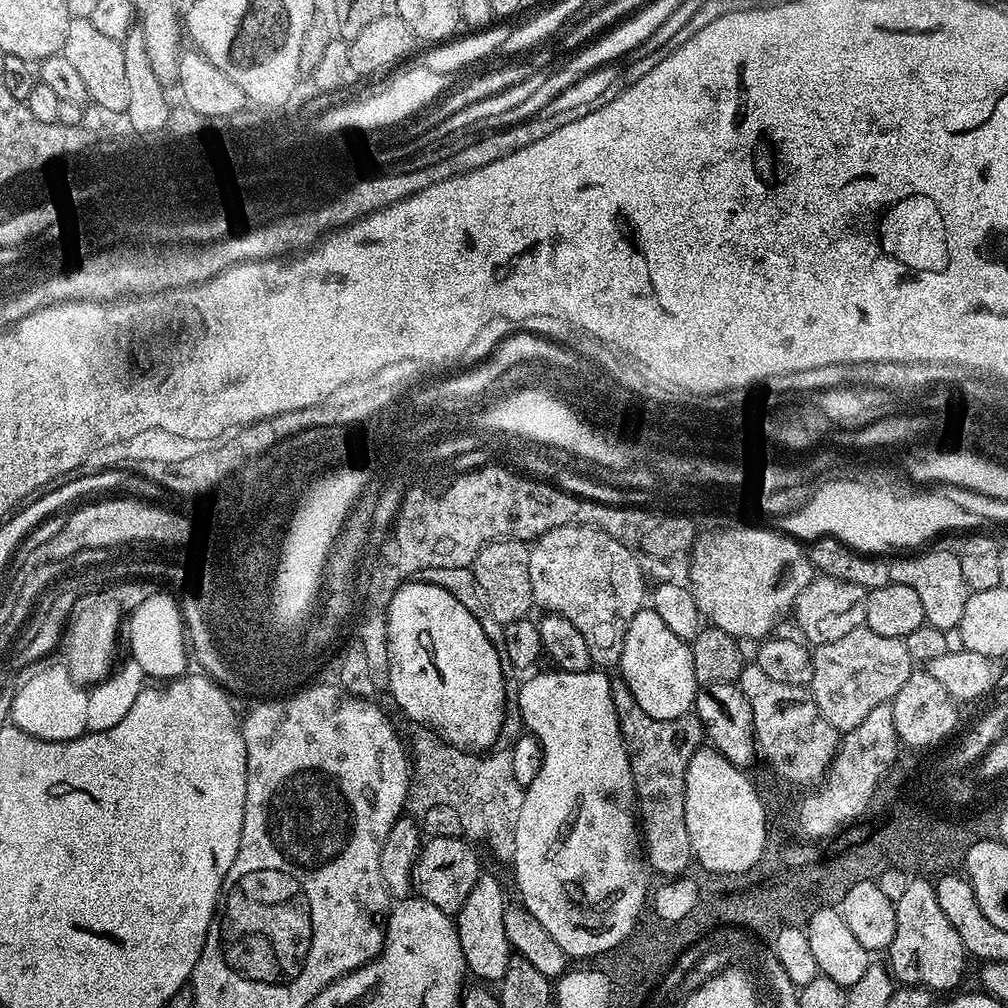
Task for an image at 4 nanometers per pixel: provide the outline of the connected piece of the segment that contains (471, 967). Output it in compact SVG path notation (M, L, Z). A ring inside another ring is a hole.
M482 874L478 882L474 882L474 890L470 890L466 902L462 902L462 910L454 917L465 969L480 979L477 981L498 982L506 974L506 966L514 954L512 947L508 945L506 926L502 923L505 907L503 886L494 877Z

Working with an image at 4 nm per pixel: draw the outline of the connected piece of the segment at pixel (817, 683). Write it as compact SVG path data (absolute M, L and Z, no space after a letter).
M865 626L850 630L850 634L835 642L815 645L810 691L820 716L843 734L865 721L874 706L891 702L912 671L914 662L903 640L874 634L874 630Z

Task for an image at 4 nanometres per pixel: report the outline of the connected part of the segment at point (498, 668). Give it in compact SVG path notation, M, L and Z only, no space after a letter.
M412 578L405 582L397 590L388 608L388 644L392 647L392 660L386 665L386 676L388 672L388 688L392 691L392 700L409 716L416 720L417 725L431 728L433 732L440 734L440 739L452 744L455 748L463 748L465 752L480 754L491 749L496 739L501 739L500 727L503 724L504 714L504 678L502 666L500 665L500 652L496 651L490 639L483 633L482 626L475 620L473 614L466 610L462 603L454 598L454 594L448 593L438 585L428 584L419 578Z

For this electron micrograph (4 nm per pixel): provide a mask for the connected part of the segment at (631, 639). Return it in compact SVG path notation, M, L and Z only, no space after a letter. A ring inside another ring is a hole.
M645 606L640 609L638 614L630 622L626 630L626 642L622 642L622 654L618 665L619 675L630 686L638 706L650 714L650 718L659 720L677 720L680 716L689 715L693 711L696 703L696 675L694 674L694 658L689 641L678 638L678 634L672 633L667 628L666 622L658 618L658 614L651 606Z

